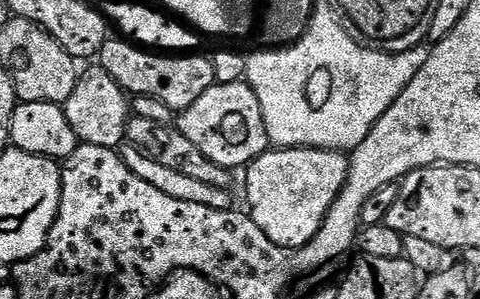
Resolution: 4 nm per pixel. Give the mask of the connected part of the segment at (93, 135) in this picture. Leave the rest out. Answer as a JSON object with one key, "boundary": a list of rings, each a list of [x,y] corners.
{"boundary":[[[99,64],[89,66],[92,67],[85,74],[83,71],[77,77],[74,92],[70,92],[70,100],[66,100],[63,104],[66,120],[70,120],[70,128],[74,128],[77,139],[83,145],[98,144],[102,148],[119,147],[128,137],[129,95],[116,83],[114,76],[110,76],[110,72],[103,70]]]}

